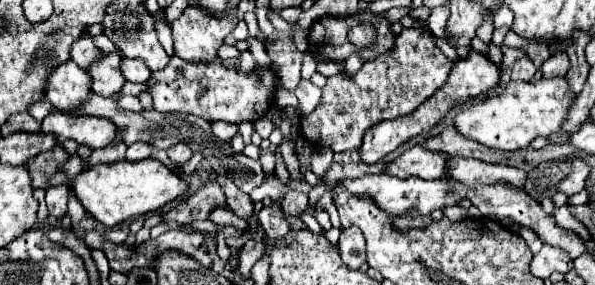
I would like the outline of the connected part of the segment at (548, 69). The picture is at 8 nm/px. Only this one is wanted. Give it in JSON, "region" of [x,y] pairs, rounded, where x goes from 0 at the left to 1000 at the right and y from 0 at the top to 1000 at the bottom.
{"region":[[[933,179],[926,186],[926,200],[919,214],[913,214],[913,228],[906,235],[906,249],[913,256],[913,270],[950,270],[956,242],[956,207],[950,193],[950,179]]]}

